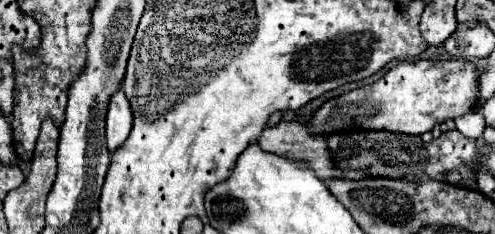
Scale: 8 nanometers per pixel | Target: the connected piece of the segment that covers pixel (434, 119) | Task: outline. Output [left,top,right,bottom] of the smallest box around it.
[309,60,477,136]

